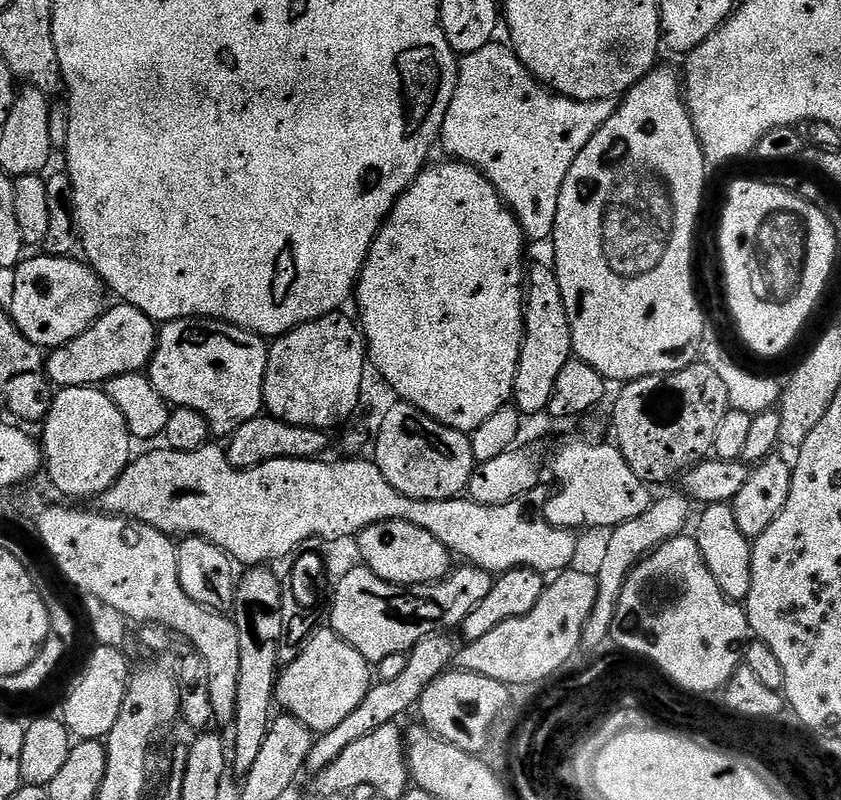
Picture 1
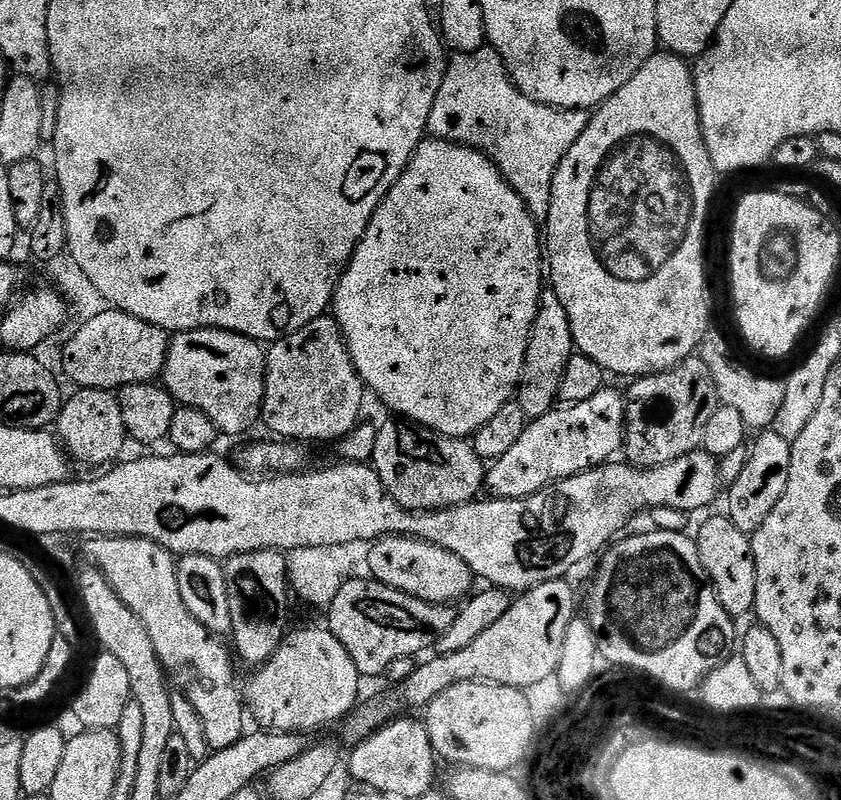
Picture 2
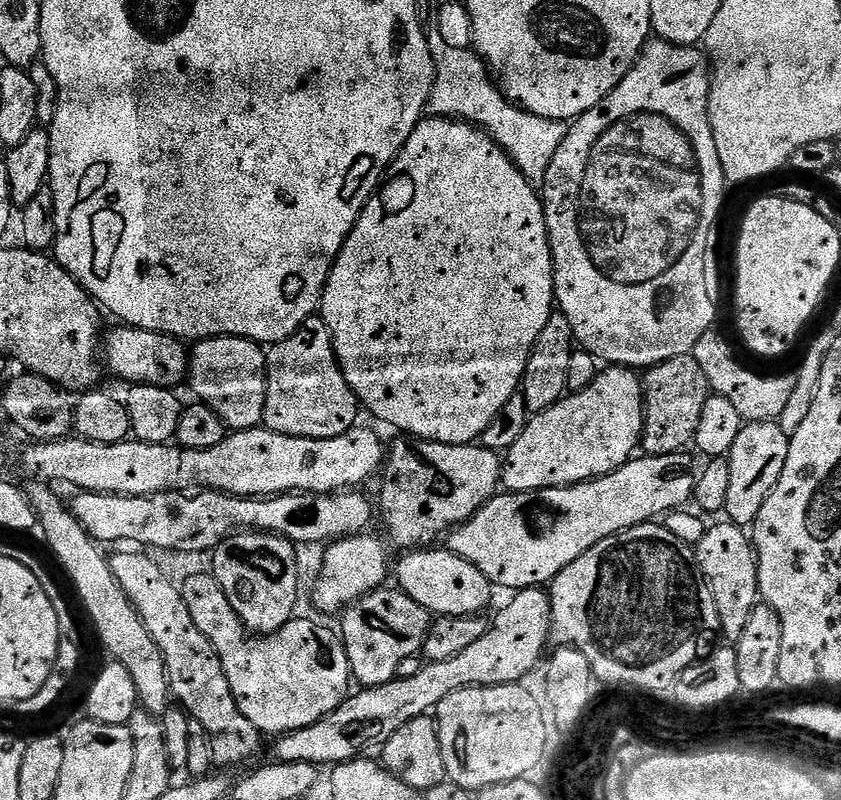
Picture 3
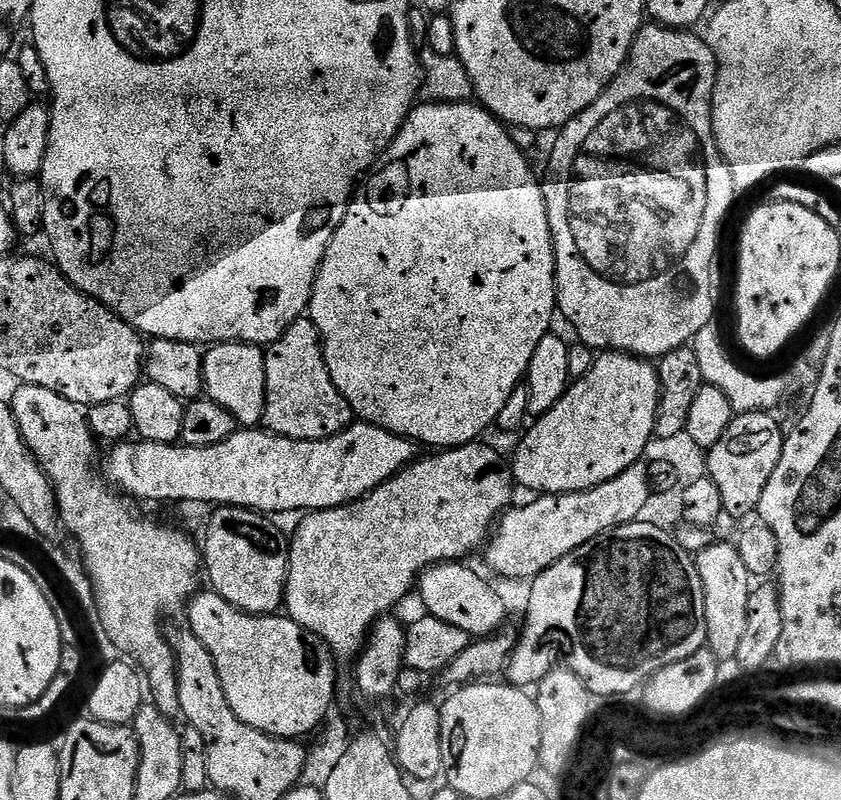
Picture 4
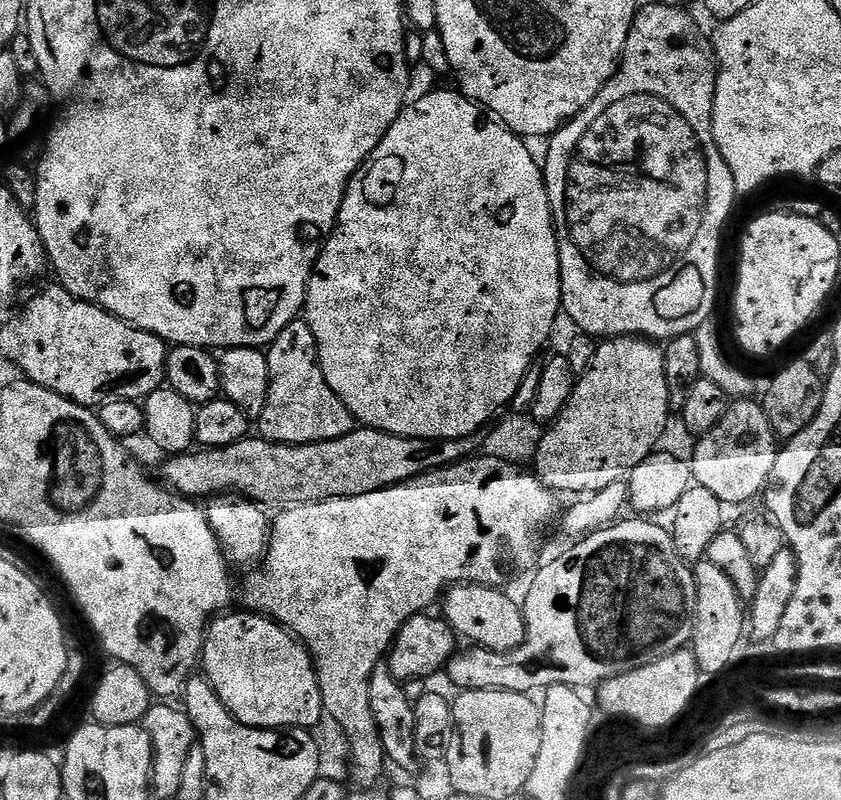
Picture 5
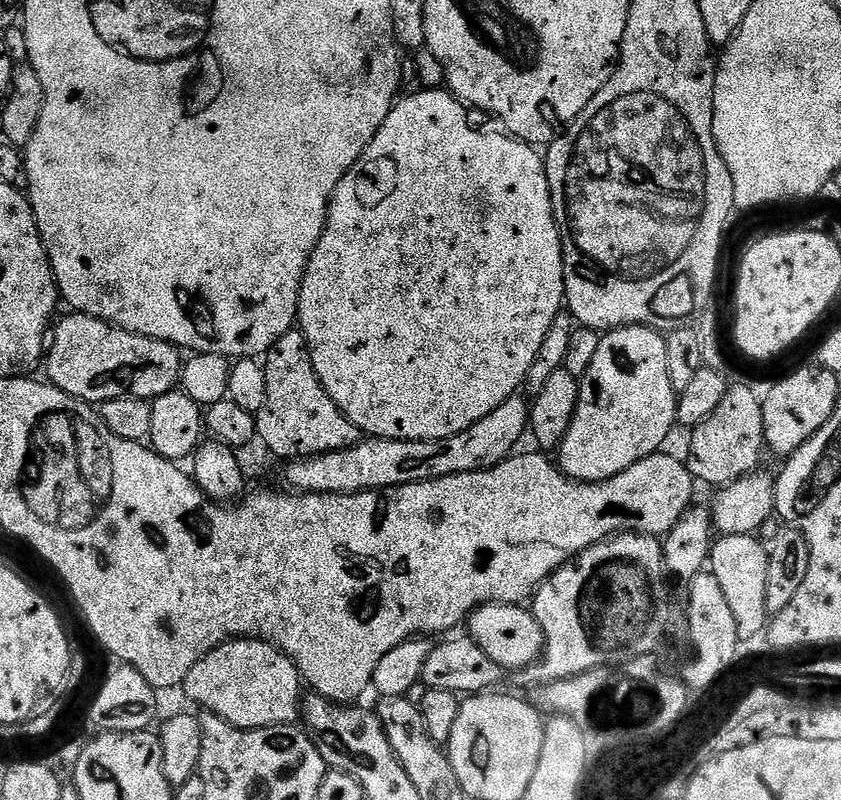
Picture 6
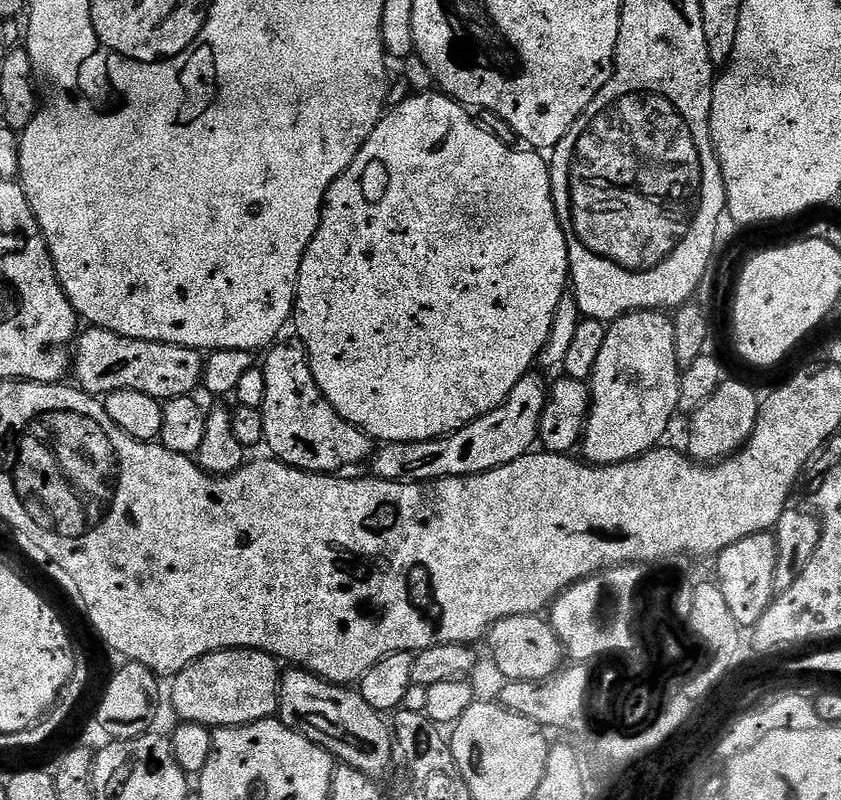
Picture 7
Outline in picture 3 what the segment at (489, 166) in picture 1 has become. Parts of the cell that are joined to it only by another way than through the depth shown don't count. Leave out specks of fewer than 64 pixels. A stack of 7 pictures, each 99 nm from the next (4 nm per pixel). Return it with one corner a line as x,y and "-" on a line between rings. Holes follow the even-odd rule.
435,30
427,33
430,46
430,58
434,58
434,86
430,90
427,111
432,116
440,116
443,120
463,120
466,124
473,124
481,128
485,134
499,146
512,161
514,166
534,186
543,185
546,170
550,170
550,162
554,162
554,154
558,154
558,146
562,146
562,138
566,138
568,124
563,120
538,118
538,114
524,112
516,104
504,97
499,83
494,79
489,67
480,59
472,48
459,48
442,42
442,34

